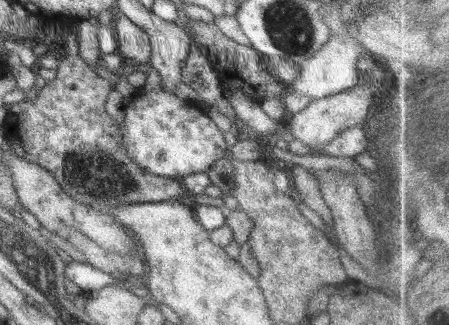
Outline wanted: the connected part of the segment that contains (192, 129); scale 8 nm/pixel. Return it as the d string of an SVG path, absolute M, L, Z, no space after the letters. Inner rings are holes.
M142 86L137 89L137 96L135 96L130 103L124 106L124 113L126 113L126 117L124 117L124 127L121 128L119 126L119 131L123 134L123 136L121 136L121 143L123 144L127 155L130 155L131 159L134 159L134 162L140 168L144 168L144 170L147 170L152 174L173 179L178 177L181 178L191 174L206 172L217 160L225 157L227 151L226 140L224 139L224 136L218 126L213 122L212 118L196 106L195 103L190 102L187 99L177 97L174 93L166 92L163 89L158 92L147 92L146 89L144 89L144 86Z

